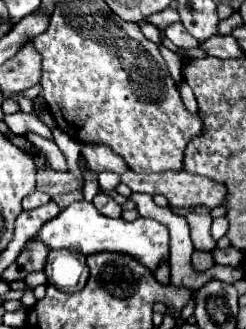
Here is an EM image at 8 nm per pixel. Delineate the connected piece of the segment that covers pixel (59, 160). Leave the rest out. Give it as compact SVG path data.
M26 135L26 139L30 139L36 147L40 147L46 157L48 157L48 163L54 171L68 171L68 163L66 163L66 157L64 153L58 149L58 145L54 141L46 141L42 139L40 135Z

